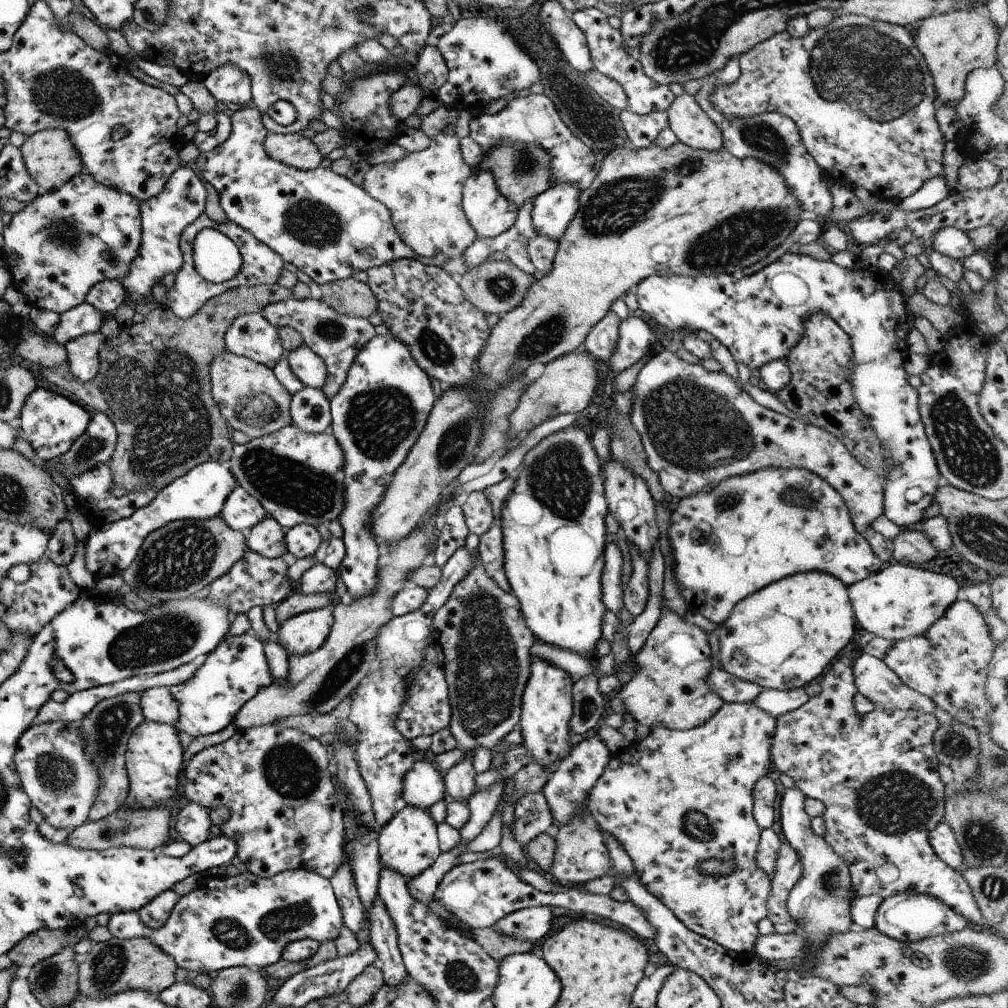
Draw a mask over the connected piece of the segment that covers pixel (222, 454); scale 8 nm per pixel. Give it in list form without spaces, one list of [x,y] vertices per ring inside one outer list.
[[[278,283],[239,286],[212,297],[192,318],[182,320],[168,307],[156,306],[145,315],[143,322],[121,325],[118,336],[105,338],[99,350],[99,371],[90,381],[82,382],[70,372],[67,364],[43,369],[42,378],[76,398],[80,404],[102,412],[116,427],[117,443],[108,468],[114,474],[114,486],[130,493],[145,489],[162,490],[172,480],[184,476],[199,464],[214,461],[228,464],[232,458],[231,429],[221,415],[211,393],[209,368],[212,360],[225,351],[225,334],[238,313],[259,313],[264,306],[292,298],[292,289]]]

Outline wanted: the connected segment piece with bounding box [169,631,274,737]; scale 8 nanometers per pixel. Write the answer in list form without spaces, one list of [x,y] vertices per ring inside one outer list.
[[[252,631],[230,636],[207,655],[204,664],[188,682],[169,688],[180,712],[175,727],[194,737],[218,732],[233,722],[240,708],[262,688],[268,688],[272,680],[263,642],[258,636]]]

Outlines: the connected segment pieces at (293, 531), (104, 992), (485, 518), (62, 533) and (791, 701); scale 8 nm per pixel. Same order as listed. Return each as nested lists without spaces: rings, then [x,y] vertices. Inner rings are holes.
[[[297,524],[285,531],[286,548],[291,560],[312,556],[322,541],[316,527],[310,524]]]
[[[111,937],[107,941],[93,942],[92,945],[86,960],[79,965],[79,994],[100,1000],[128,990],[144,990],[148,994],[159,995],[175,983],[175,972],[179,966],[173,957],[150,940],[142,937],[128,940]]]
[[[483,489],[470,493],[461,506],[466,526],[473,534],[482,535],[494,524],[494,510],[484,491]]]
[[[64,518],[51,533],[45,557],[50,558],[54,564],[68,565],[76,552],[77,542],[70,520]]]
[[[803,687],[792,688],[792,690],[764,689],[762,694],[753,702],[760,710],[772,714],[775,718],[796,710],[802,704],[808,702],[809,696]]]

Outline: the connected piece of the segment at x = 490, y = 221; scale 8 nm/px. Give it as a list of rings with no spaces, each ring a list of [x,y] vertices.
[[[474,170],[462,188],[463,209],[478,238],[496,238],[514,226],[518,207],[500,194],[490,170]]]

